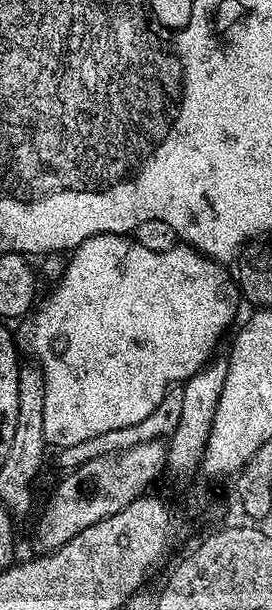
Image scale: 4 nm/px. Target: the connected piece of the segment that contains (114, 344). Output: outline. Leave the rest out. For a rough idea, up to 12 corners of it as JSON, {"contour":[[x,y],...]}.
{"contour":[[189,245],[75,247],[33,308],[54,449],[144,421],[240,304]]}

